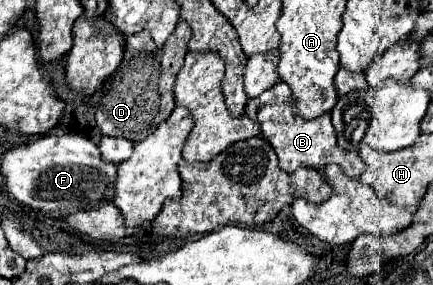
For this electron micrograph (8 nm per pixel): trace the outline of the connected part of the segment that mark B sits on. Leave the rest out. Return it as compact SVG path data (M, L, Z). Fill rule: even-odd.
M281 81L269 87L267 91L263 91L259 97L249 99L245 111L249 113L251 119L261 123L261 137L265 137L273 145L279 157L279 167L283 171L293 173L297 167L323 169L329 163L339 163L349 167L353 161L357 161L351 159L351 155L345 149L337 147L335 129L329 113L319 115L317 119L297 119L297 115L293 115L293 93Z

